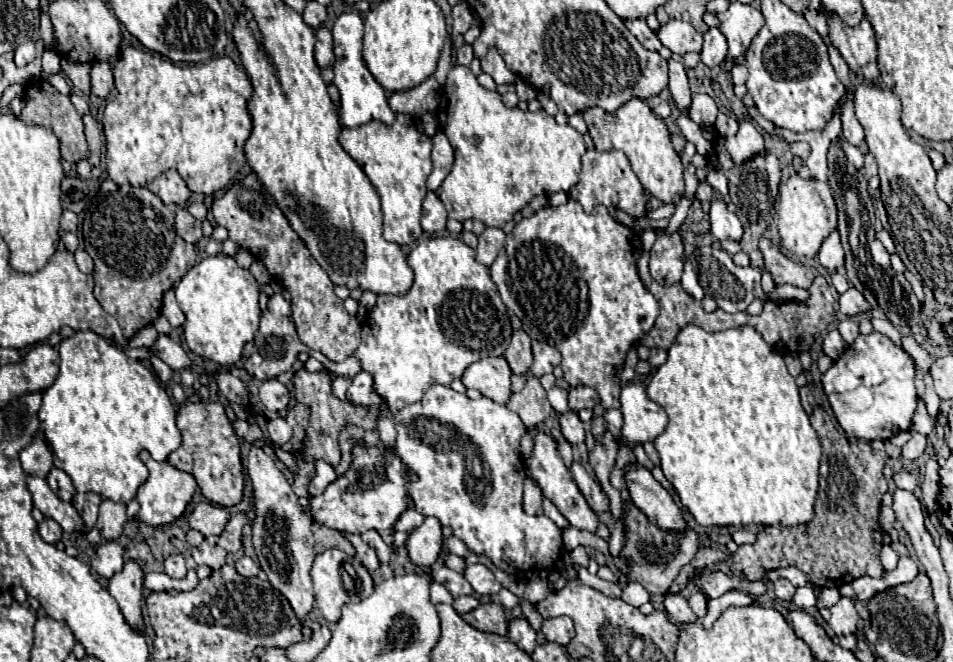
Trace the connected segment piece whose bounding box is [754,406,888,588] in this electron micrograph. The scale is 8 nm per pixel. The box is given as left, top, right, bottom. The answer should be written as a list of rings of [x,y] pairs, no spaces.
[[[820,406],[814,408],[810,416],[812,428],[818,432],[822,442],[822,464],[820,464],[820,490],[816,498],[816,516],[808,522],[808,534],[788,530],[788,536],[782,542],[782,532],[768,532],[768,526],[758,532],[754,544],[760,562],[766,570],[780,566],[796,566],[808,576],[814,584],[822,588],[850,584],[860,576],[882,576],[884,568],[880,564],[880,544],[882,544],[882,526],[878,524],[880,500],[888,490],[886,478],[882,474],[886,464],[886,452],[874,450],[868,442],[852,444],[846,434],[836,426],[832,416],[828,416]]]

